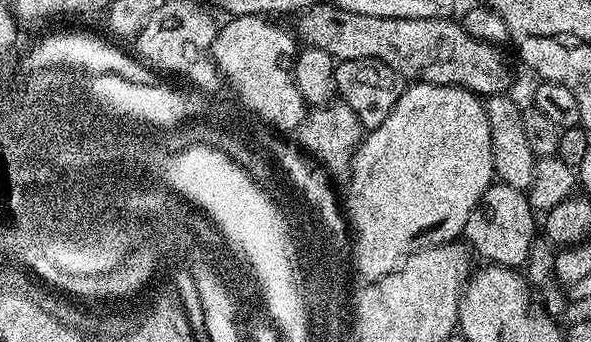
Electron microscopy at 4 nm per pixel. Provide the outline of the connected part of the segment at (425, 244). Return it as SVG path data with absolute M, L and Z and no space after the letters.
M416 82L404 89L403 95L397 100L393 112L380 124L376 130L370 131L355 149L353 164L351 165L351 181L346 183L347 202L345 198L346 222L353 235L353 270L363 277L364 283L376 282L389 272L398 270L401 263L418 254L421 250L429 250L432 246L444 246L447 242L456 241L462 235L473 208L481 200L481 196L493 185L495 178L495 153L491 150L491 129L489 116L484 99L478 94L469 92L460 86L438 86L428 82Z

